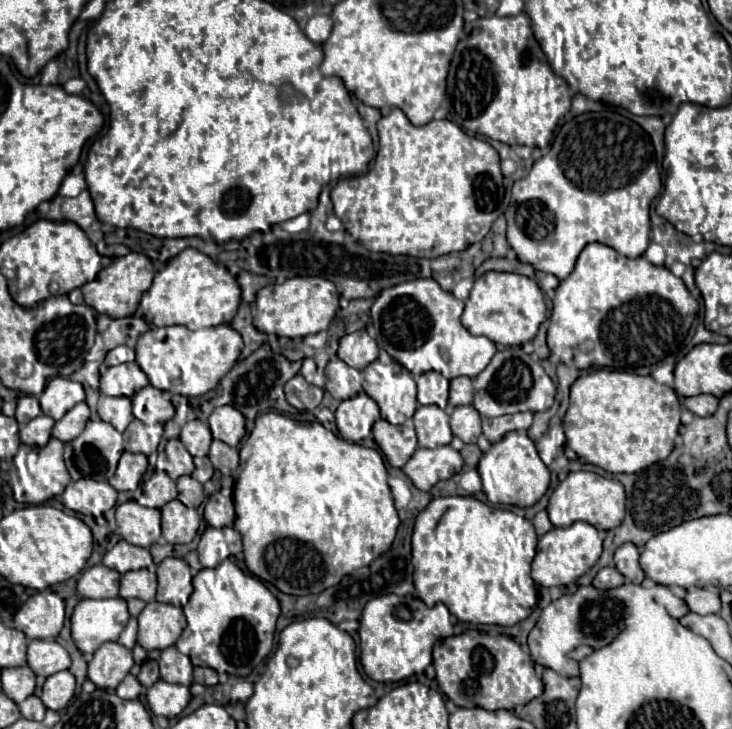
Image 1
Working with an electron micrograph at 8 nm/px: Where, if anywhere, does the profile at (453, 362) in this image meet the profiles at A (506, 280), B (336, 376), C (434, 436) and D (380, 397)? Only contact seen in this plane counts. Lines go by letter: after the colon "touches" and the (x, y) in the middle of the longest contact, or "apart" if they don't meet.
A: touches (472, 333)
B: apart
C: apart
D: touches (403, 366)

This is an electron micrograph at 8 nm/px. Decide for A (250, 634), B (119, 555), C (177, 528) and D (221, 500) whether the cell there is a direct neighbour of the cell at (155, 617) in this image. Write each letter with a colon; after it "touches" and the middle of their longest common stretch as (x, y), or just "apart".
A: touches (185, 627)
B: apart
C: apart
D: apart

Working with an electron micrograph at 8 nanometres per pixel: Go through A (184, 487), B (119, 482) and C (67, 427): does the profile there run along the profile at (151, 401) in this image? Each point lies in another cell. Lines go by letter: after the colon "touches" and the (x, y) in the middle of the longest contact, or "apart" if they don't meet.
A: apart
B: apart
C: apart

